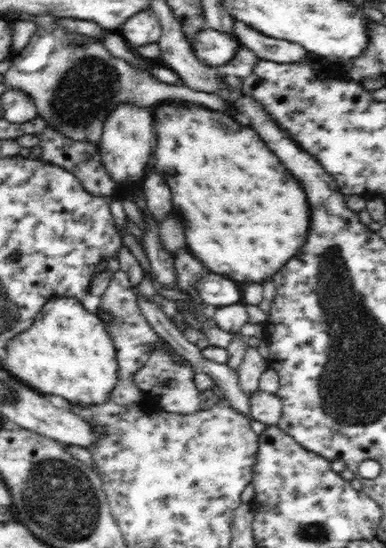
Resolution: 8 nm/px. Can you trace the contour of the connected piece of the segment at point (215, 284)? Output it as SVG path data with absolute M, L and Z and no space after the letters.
M206 273L196 283L195 288L203 303L209 309L215 310L218 307L234 305L241 302L242 292L240 283L234 283L226 276L216 275L216 273Z

